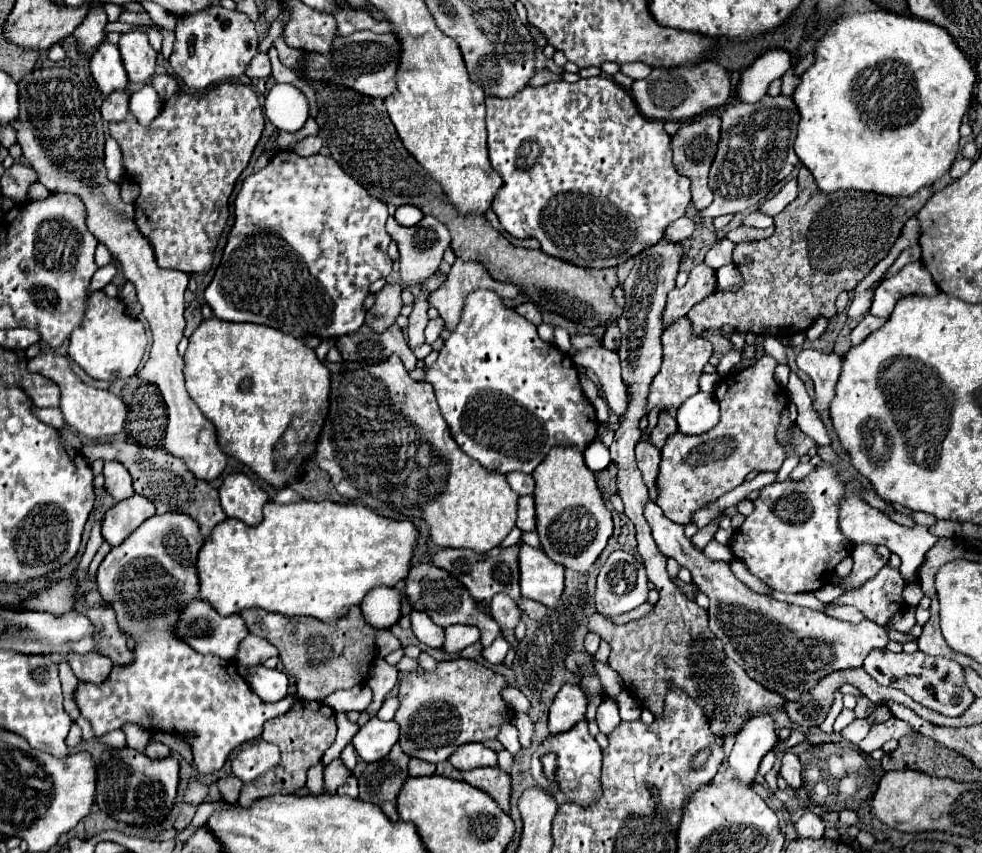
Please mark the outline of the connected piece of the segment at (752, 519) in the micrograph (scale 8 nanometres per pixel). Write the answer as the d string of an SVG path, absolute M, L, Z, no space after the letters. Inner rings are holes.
M823 463L821 467L813 469L801 481L783 481L771 483L763 487L759 499L755 499L755 511L745 519L741 529L731 539L731 551L737 559L743 559L749 571L765 581L771 589L783 593L803 593L803 591L817 591L831 581L835 565L851 553L849 541L841 535L837 525L837 507L843 495L843 483L837 479L837 469L833 465Z

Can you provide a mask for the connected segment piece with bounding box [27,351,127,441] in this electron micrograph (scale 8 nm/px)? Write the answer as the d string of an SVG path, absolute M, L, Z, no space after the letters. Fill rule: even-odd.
M53 351L43 353L43 355L37 355L37 357L29 359L27 369L31 373L39 373L39 375L43 375L43 377L47 377L47 379L51 379L51 381L55 381L59 385L59 389L61 389L61 411L63 411L65 423L71 425L79 435L97 441L97 439L113 437L123 429L125 415L127 415L127 405L121 401L121 397L113 395L107 389L97 389L97 387L83 385L73 375L73 371L69 369L67 357L55 355Z

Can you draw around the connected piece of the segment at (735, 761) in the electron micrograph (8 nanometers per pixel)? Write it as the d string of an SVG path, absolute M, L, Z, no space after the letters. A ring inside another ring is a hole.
M757 715L739 731L733 751L727 757L727 765L741 785L753 785L759 761L775 747L775 743L777 733L771 715Z

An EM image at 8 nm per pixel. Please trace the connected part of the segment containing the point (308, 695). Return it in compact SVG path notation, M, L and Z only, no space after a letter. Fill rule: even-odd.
M257 607L243 609L239 615L247 623L251 635L265 637L279 649L283 671L295 677L297 695L301 699L323 701L337 689L351 689L367 681L367 671L375 657L375 637L381 629L369 625L359 607L349 609L349 613L333 625L313 617L285 617Z

